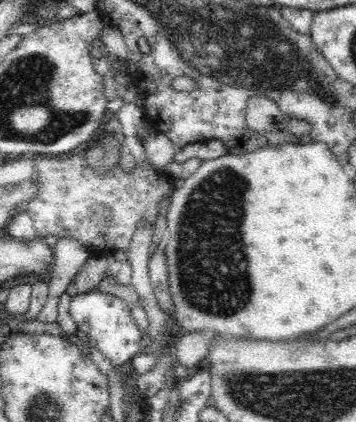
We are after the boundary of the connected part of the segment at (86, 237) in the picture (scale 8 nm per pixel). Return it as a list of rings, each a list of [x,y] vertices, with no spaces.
[[[35,153],[33,159],[36,160],[36,176],[39,178],[40,189],[38,195],[25,205],[24,209],[31,215],[38,236],[45,237],[55,234],[57,238],[74,238],[91,255],[105,254],[107,256],[113,250],[128,252],[131,238],[139,228],[139,222],[146,220],[148,224],[155,224],[159,204],[171,192],[174,181],[169,179],[167,173],[163,173],[162,168],[154,166],[152,163],[145,167],[135,166],[133,171],[128,173],[119,165],[119,168],[103,175],[88,166],[82,153],[63,157]]]

